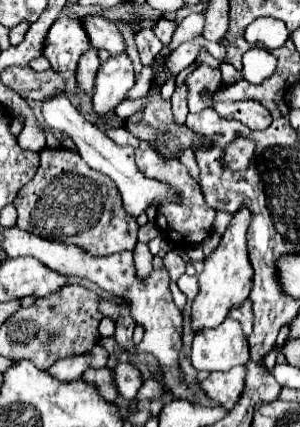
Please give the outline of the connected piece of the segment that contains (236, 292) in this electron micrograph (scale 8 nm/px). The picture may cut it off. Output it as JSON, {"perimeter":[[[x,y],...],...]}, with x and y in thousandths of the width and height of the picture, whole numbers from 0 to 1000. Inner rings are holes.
{"perimeter":[[[807,485],[780,499],[753,546],[740,550],[733,574],[687,602],[680,635],[660,644],[667,653],[667,686],[640,710],[640,766],[647,775],[687,770],[687,766],[727,766],[760,728],[780,714],[800,714],[833,691],[833,667],[847,658],[847,630],[827,607],[827,574],[820,574],[820,541],[840,518],[833,489]]]}

